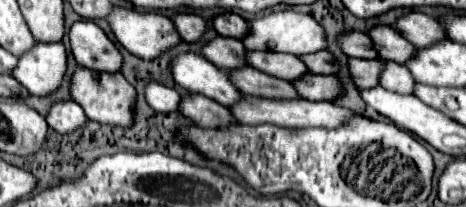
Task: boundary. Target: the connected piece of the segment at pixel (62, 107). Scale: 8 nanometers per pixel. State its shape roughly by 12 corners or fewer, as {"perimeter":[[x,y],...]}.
{"perimeter":[[76,102],[52,106],[46,122],[72,134],[88,118]]}

